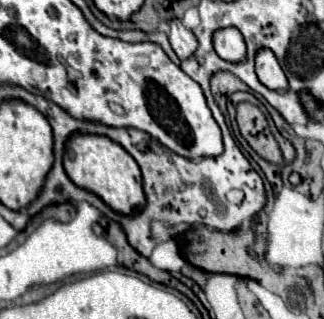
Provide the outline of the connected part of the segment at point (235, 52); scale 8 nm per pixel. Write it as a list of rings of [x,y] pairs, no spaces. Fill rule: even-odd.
[[[225,28],[217,32],[217,36],[213,36],[213,46],[215,46],[215,52],[225,62],[231,62],[231,64],[245,62],[247,48],[245,48],[245,42],[241,40],[241,34],[235,28]]]

